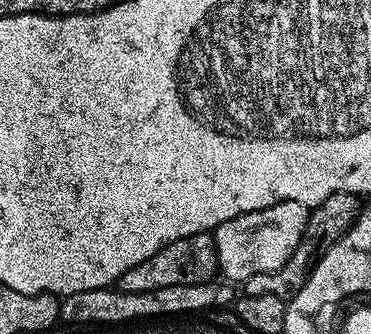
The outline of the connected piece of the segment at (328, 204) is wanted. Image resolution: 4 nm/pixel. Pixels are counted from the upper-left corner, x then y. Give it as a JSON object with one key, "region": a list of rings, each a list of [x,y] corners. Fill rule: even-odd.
{"region":[[[336,192],[331,194],[331,198],[323,198],[323,202],[319,202],[310,211],[307,226],[303,230],[303,238],[299,246],[295,246],[295,254],[291,254],[291,258],[287,258],[287,262],[283,262],[279,270],[267,274],[255,274],[251,279],[244,281],[244,295],[275,294],[275,298],[287,302],[292,296],[299,294],[299,290],[303,290],[307,278],[313,273],[315,266],[323,258],[323,254],[327,254],[327,250],[331,250],[331,246],[339,242],[343,231],[341,212],[351,211],[353,200],[355,201],[355,196],[352,192]]]}

